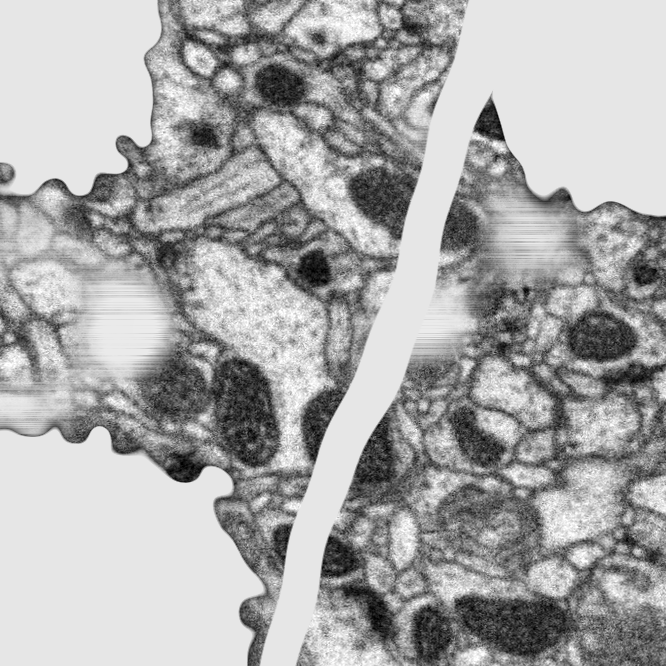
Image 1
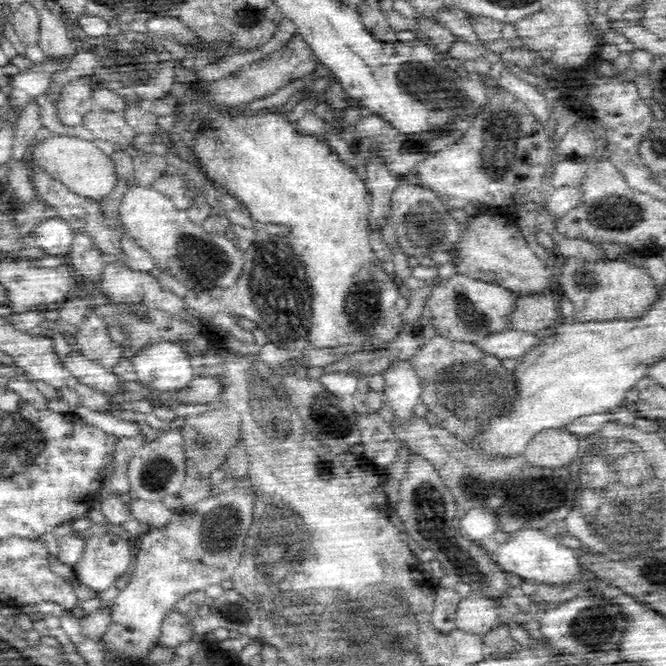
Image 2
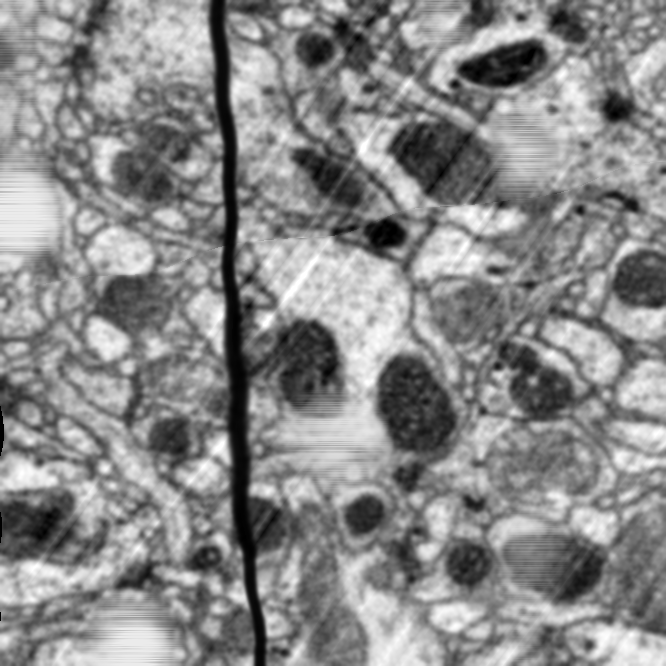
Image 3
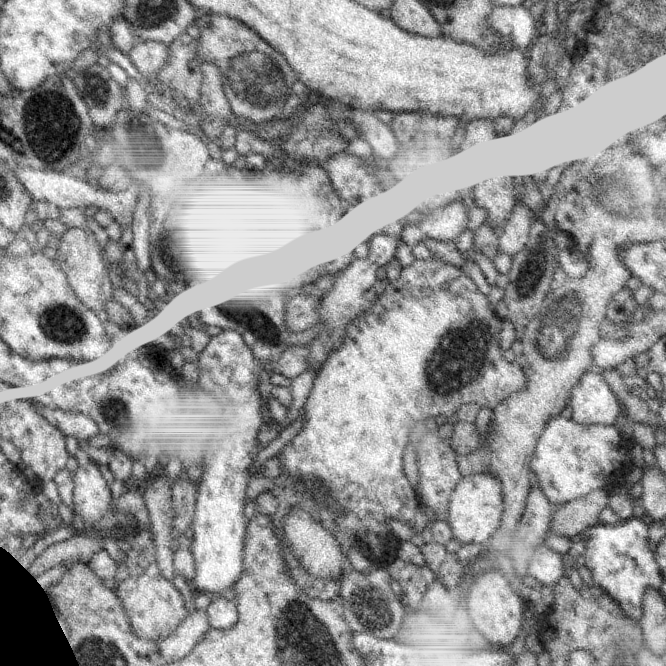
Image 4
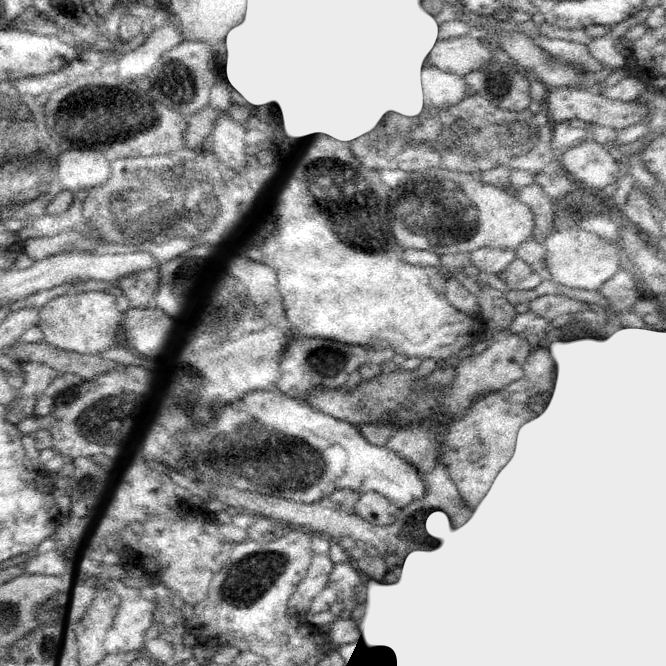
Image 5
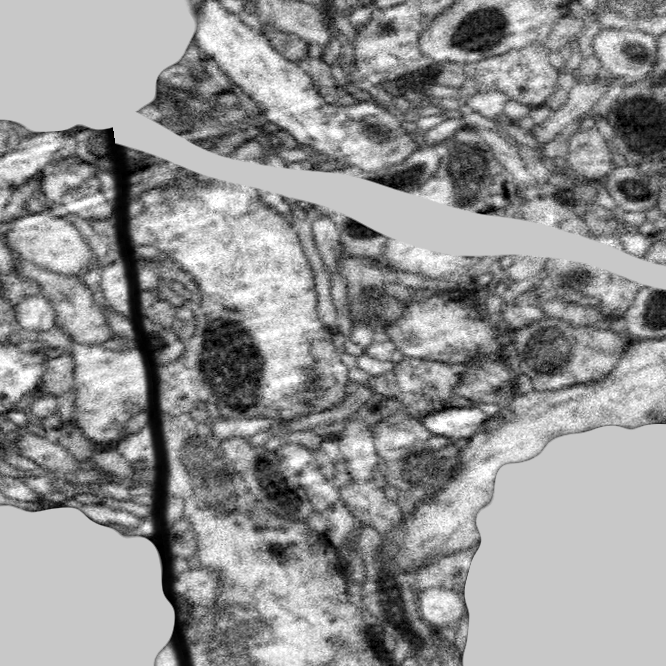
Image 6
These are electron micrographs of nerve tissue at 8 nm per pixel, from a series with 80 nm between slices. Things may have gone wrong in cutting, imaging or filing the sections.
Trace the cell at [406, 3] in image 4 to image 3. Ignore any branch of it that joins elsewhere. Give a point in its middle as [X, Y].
[601, 527]

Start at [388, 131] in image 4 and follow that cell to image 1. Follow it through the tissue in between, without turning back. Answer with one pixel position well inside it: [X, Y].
[528, 477]

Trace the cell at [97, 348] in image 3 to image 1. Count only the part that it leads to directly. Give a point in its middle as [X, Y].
[14, 363]

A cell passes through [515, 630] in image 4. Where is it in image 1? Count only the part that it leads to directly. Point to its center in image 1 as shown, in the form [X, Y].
[51, 288]

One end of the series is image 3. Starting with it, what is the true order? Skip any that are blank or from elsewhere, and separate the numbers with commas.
3, 5, 1, 2, 6, 4

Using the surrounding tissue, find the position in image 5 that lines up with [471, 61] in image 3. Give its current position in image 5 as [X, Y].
[286, 567]

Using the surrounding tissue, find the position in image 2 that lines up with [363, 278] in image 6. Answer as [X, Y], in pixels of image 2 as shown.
[411, 192]

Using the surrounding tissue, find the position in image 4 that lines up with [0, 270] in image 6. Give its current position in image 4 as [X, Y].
[542, 618]

